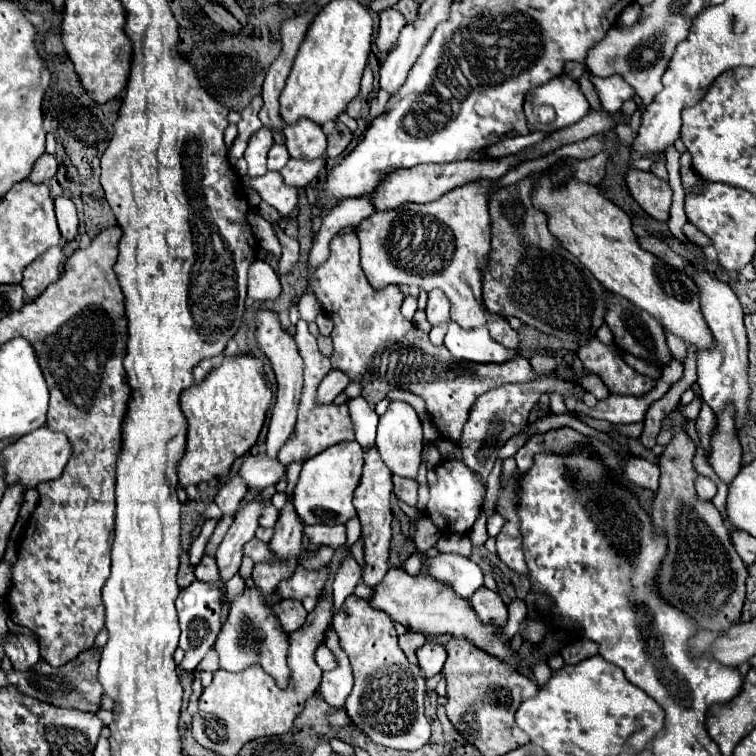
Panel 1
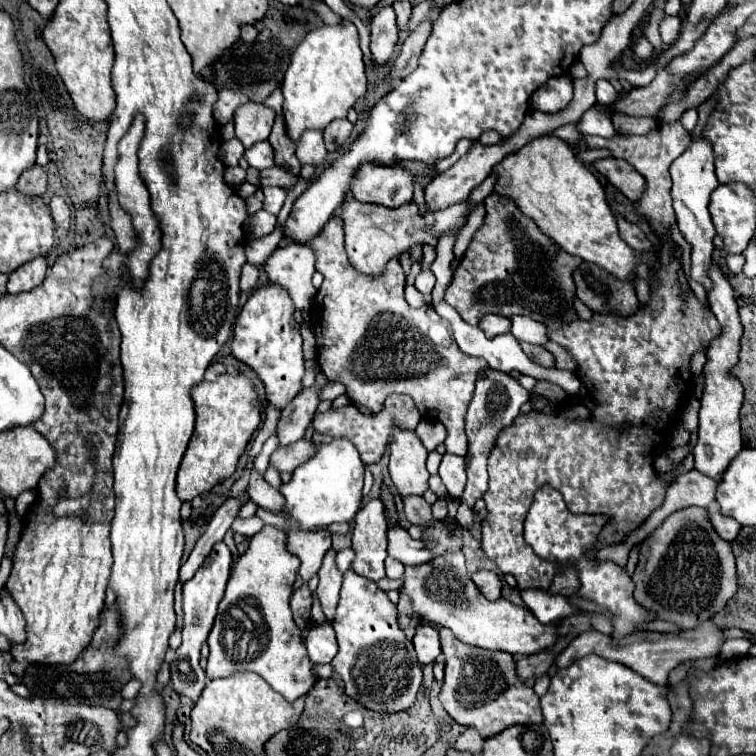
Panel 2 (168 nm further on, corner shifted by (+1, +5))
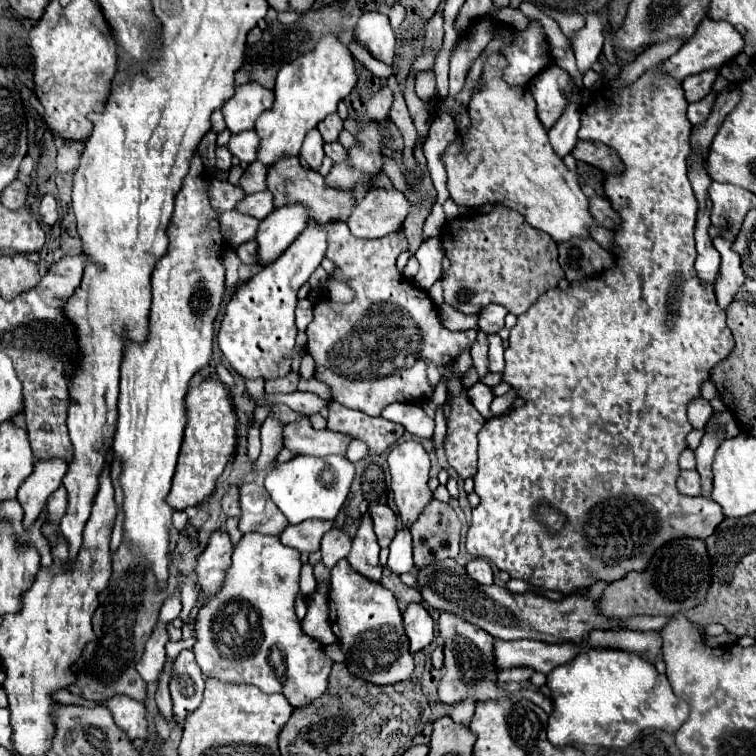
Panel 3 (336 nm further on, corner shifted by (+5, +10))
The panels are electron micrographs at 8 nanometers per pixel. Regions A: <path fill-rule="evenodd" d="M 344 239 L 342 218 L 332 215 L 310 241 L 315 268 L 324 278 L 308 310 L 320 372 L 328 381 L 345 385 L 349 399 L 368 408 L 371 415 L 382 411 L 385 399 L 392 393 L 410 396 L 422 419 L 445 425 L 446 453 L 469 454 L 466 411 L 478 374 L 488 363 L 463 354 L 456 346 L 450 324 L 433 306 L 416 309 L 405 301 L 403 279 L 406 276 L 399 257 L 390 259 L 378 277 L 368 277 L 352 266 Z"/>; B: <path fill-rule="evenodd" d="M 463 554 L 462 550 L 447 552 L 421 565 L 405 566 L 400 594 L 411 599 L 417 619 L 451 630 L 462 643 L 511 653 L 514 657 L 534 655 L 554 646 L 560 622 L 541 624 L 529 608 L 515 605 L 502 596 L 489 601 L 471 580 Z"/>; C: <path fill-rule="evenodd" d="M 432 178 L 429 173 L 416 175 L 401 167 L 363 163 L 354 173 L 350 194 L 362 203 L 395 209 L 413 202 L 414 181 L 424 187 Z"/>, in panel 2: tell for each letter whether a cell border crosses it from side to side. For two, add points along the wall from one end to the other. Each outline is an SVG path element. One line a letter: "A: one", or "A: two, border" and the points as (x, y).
A: one
B: one
C: one

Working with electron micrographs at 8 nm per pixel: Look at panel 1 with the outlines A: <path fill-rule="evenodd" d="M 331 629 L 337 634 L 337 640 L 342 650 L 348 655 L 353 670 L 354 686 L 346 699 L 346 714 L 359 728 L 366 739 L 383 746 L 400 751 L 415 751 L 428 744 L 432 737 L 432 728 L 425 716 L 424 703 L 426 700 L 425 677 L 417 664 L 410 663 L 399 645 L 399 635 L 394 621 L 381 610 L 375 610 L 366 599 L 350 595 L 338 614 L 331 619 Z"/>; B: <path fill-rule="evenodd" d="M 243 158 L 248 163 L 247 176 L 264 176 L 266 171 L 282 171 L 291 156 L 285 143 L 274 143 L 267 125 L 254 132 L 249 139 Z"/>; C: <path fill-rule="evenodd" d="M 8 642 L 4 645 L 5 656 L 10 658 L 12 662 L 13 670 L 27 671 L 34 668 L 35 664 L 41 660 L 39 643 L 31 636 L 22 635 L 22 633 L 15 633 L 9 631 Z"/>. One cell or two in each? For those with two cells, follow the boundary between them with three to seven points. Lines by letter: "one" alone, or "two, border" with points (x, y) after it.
A: one
B: two, border (274, 144), (269, 148), (266, 155), (266, 167), (268, 170)
C: one

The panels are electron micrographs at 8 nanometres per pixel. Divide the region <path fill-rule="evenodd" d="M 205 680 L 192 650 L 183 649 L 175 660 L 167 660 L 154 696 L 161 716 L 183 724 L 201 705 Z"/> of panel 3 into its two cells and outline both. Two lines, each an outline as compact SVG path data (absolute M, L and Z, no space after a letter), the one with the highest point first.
M181 650L172 661L168 684L173 702L174 720L182 723L201 705L204 693L204 677L192 650Z
M167 660L164 671L158 679L158 688L154 696L159 713L161 712L161 716L163 716L163 718L169 722L173 722L174 720L173 702L170 696L170 690L168 688L168 684L171 678L171 671L172 661Z

